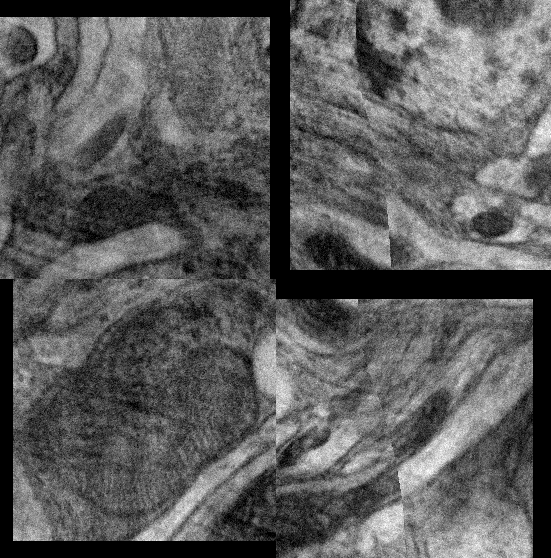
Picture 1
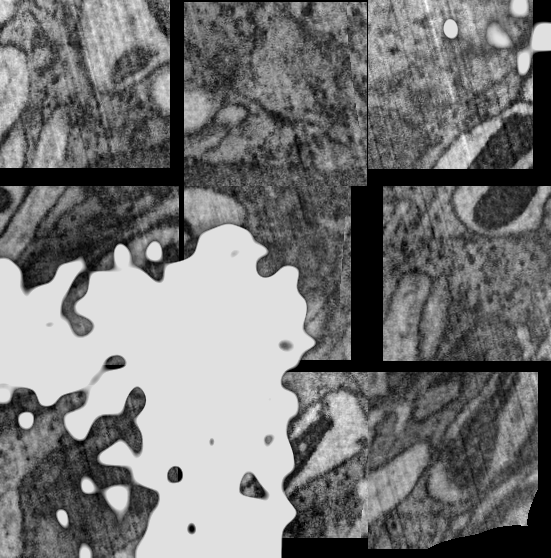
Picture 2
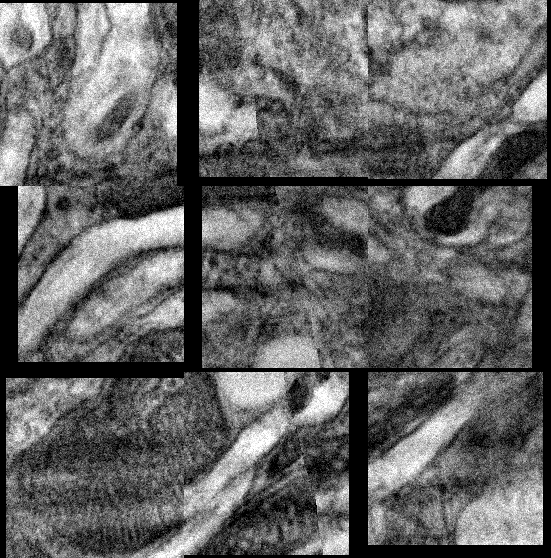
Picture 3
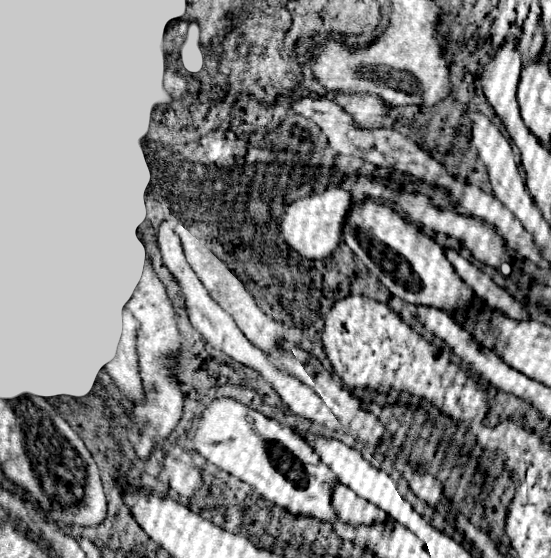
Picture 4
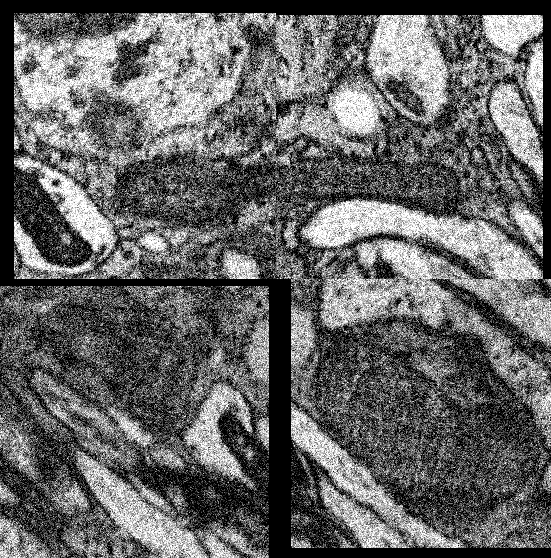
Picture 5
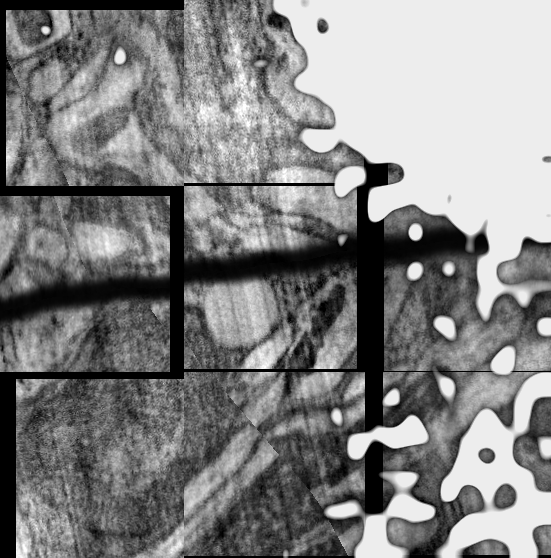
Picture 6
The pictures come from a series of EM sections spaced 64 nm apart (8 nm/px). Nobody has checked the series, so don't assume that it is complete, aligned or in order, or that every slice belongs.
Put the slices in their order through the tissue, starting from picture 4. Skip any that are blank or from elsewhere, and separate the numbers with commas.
4, 2, 5, 3, 1, 6

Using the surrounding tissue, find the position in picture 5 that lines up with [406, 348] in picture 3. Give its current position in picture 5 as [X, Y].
[102, 368]

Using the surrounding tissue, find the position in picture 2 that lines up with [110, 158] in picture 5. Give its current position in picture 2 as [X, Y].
[425, 113]

